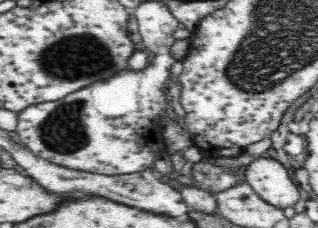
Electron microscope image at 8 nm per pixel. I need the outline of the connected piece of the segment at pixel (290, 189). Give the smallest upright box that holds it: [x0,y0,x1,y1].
[244,157,298,209]

